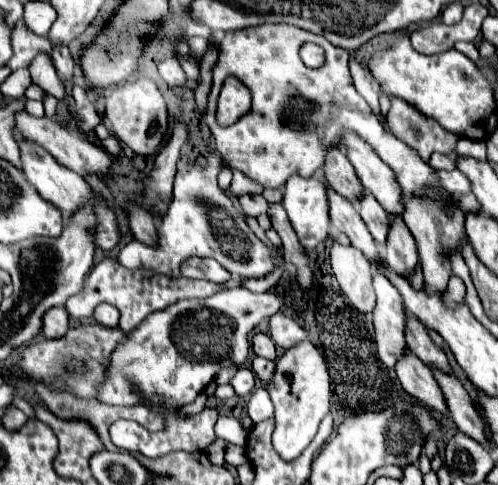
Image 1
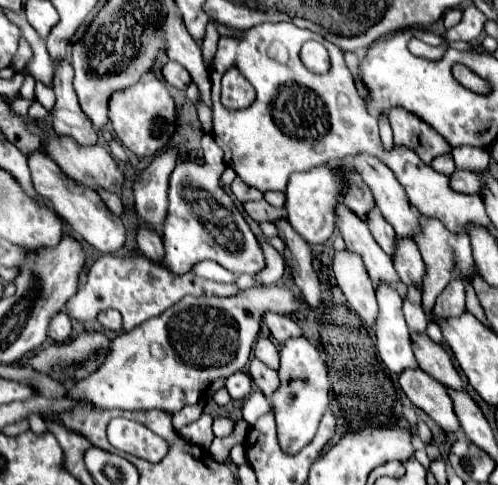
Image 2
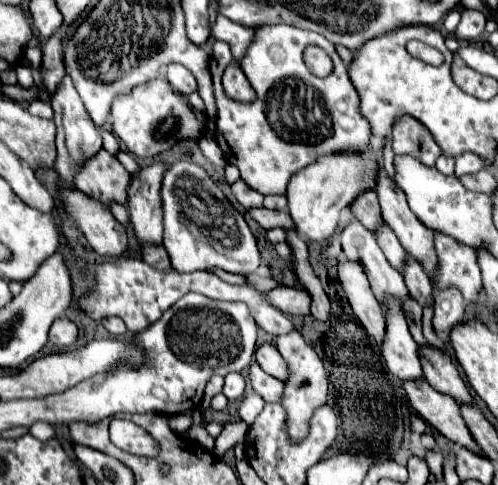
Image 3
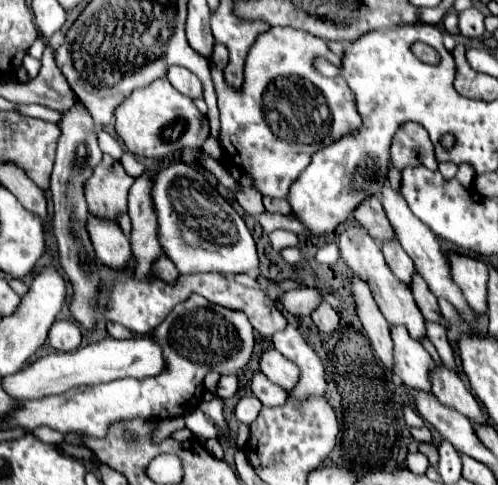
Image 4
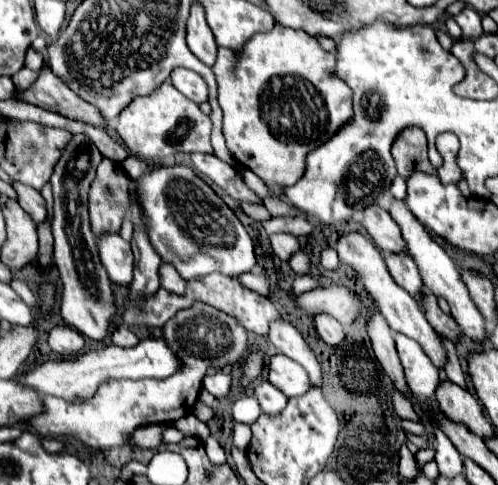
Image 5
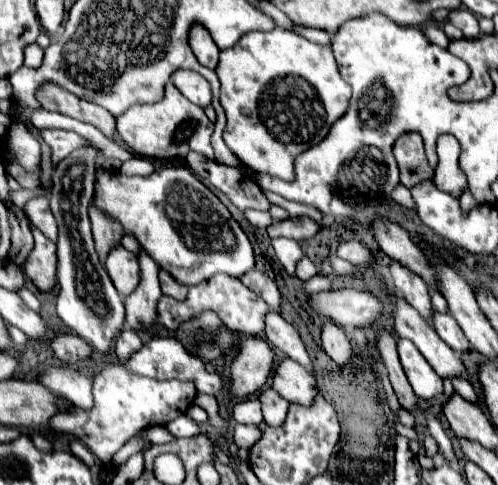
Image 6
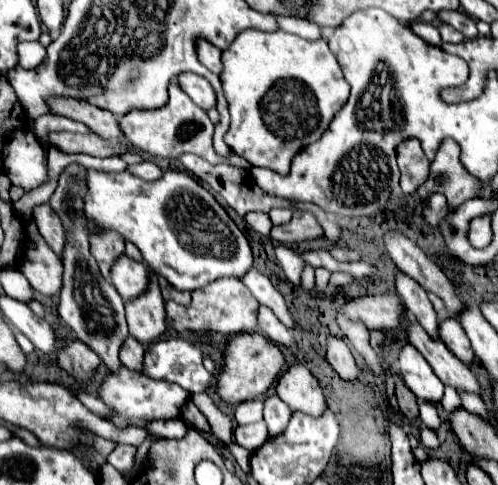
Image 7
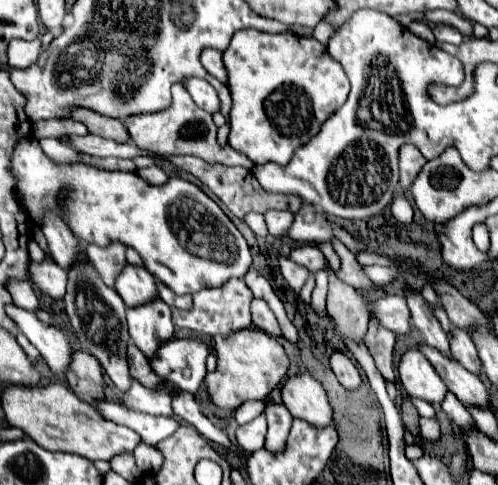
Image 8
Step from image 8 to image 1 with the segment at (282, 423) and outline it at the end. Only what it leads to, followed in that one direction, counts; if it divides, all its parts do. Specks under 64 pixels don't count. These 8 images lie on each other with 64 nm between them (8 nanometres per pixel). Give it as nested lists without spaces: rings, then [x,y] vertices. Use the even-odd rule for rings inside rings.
[[[254,356],[254,360],[252,360],[252,370],[254,370],[254,374],[256,374],[264,384],[268,384],[268,382],[272,380],[274,362],[272,362],[272,360],[268,360],[268,358]]]

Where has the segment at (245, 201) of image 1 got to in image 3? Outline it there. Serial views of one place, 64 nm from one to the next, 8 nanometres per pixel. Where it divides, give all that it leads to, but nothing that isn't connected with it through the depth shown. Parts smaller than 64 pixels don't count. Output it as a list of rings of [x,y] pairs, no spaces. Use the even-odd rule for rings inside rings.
[[[250,208],[250,216],[262,226],[262,228],[294,228],[292,218],[288,212],[278,212],[278,210],[268,210],[268,208]]]

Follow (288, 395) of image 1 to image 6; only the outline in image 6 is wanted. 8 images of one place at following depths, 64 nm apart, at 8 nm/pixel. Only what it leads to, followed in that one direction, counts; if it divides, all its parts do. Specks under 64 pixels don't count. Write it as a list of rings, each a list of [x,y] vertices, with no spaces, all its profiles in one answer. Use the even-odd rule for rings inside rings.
[[[270,312],[268,320],[266,320],[266,338],[272,346],[276,346],[278,350],[282,350],[288,358],[296,360],[298,364],[302,364],[308,372],[314,374],[314,364],[312,358],[306,352],[306,346],[298,334],[298,330],[286,322],[278,312]]]

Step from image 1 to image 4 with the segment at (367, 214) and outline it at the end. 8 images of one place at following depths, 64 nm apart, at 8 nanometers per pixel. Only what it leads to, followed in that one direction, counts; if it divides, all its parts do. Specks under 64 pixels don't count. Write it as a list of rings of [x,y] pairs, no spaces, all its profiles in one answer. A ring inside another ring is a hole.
[[[388,240],[382,244],[382,252],[386,258],[386,264],[392,268],[392,272],[404,280],[406,284],[410,284],[412,272],[414,272],[414,264],[410,260],[410,256],[404,252],[404,248],[400,248],[398,240]]]

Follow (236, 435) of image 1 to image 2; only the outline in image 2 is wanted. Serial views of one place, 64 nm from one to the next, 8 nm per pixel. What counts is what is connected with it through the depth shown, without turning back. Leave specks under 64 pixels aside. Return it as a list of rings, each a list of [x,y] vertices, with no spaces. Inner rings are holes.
[[[219,417],[214,420],[212,431],[218,438],[230,436],[234,432],[235,423],[228,418]]]

